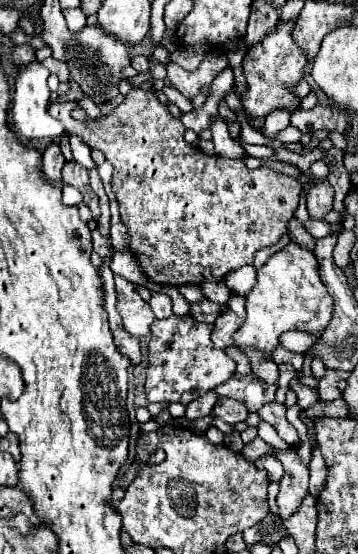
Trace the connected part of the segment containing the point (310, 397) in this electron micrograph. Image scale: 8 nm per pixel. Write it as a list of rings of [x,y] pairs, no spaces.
[[[293,378],[291,388],[295,390],[295,394],[297,394],[297,404],[299,404],[303,410],[305,410],[305,408],[311,408],[311,406],[315,406],[315,404],[319,402],[319,390],[317,390],[317,388],[309,388],[309,386],[301,384],[297,378]]]

